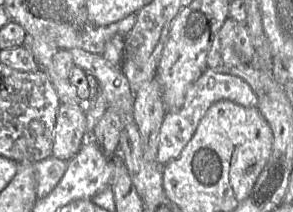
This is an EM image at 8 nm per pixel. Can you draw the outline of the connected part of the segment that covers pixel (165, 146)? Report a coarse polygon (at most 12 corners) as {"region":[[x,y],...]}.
{"region":[[207,67],[167,111],[157,162],[179,157],[207,110],[220,100],[258,108],[243,79]]}

